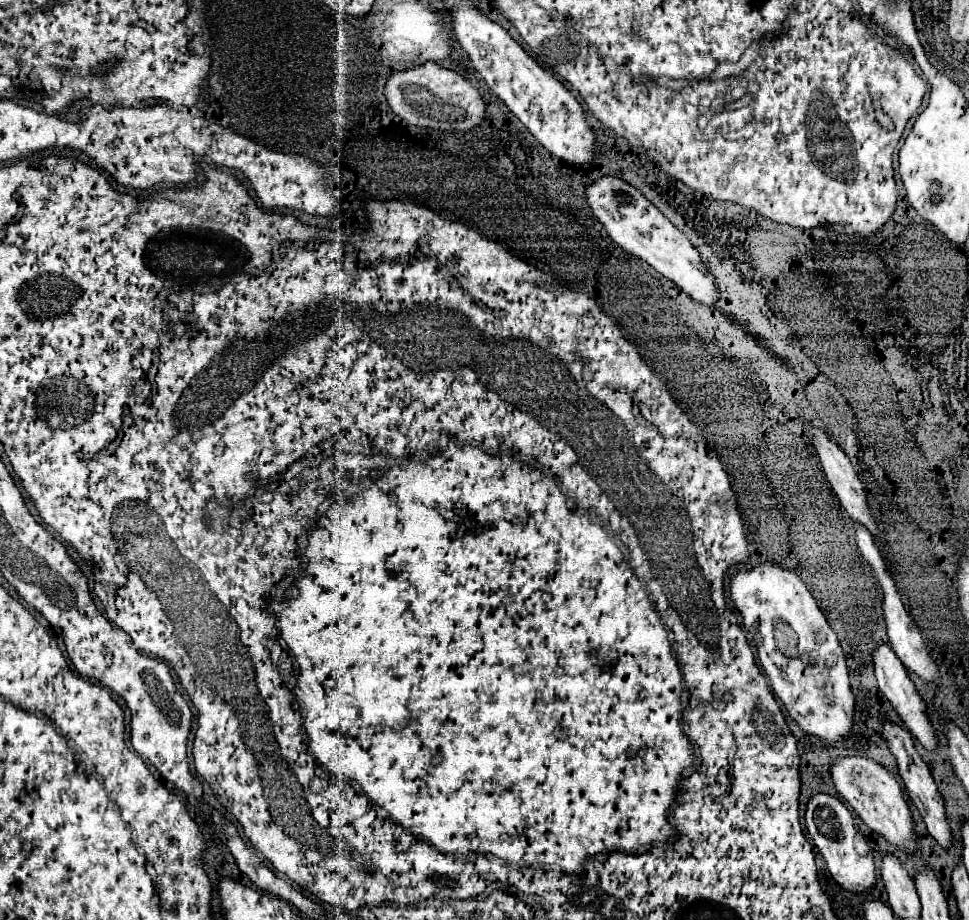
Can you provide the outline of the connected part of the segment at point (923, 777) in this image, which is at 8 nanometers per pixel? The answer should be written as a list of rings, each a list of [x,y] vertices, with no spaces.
[[[885,718],[885,720],[883,720],[883,726],[881,726],[881,738],[887,742],[887,748],[891,750],[891,754],[893,754],[895,760],[897,760],[899,776],[901,776],[901,780],[903,780],[907,792],[909,792],[911,802],[917,806],[917,810],[919,810],[923,822],[927,824],[927,832],[929,832],[943,848],[949,848],[949,846],[951,846],[951,830],[949,830],[949,824],[947,824],[947,820],[945,820],[943,798],[941,798],[941,794],[939,794],[939,790],[937,790],[937,784],[935,784],[933,778],[931,778],[929,766],[927,766],[927,764],[921,760],[921,756],[917,754],[911,734],[909,734],[905,728],[901,728],[899,724],[895,724],[895,722],[891,722],[889,718]]]

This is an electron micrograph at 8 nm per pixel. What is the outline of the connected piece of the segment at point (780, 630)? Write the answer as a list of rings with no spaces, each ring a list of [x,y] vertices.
[[[759,562],[753,568],[739,566],[735,574],[731,576],[729,584],[729,596],[733,606],[739,610],[743,618],[745,628],[757,628],[753,634],[753,644],[757,644],[757,656],[765,670],[765,676],[769,684],[773,686],[773,692],[781,698],[791,718],[807,732],[815,734],[827,742],[835,742],[839,738],[845,738],[851,734],[853,724],[853,706],[855,698],[849,684],[847,664],[841,650],[841,644],[837,640],[837,634],[827,622],[827,616],[817,606],[815,598],[811,596],[805,582],[791,570],[771,564],[771,562]]]

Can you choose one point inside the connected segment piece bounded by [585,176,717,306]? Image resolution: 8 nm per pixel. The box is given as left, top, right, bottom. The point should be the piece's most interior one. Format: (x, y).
(633, 223)

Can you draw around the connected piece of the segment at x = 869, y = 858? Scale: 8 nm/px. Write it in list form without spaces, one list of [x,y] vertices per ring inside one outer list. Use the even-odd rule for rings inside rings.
[[[813,794],[807,802],[805,810],[805,824],[811,840],[823,854],[831,876],[849,892],[869,892],[875,888],[875,864],[873,864],[873,854],[859,854],[855,850],[855,836],[859,832],[853,814],[849,808],[835,796],[831,794]]]

